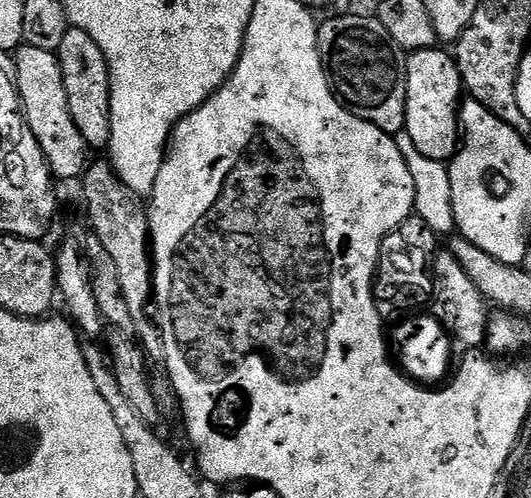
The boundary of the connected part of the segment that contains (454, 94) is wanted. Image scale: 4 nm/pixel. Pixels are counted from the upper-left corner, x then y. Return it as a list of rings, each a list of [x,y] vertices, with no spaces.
[[[442,48],[418,50],[407,57],[406,130],[410,138],[414,138],[414,146],[418,146],[426,158],[448,162],[462,143],[460,92],[465,91],[465,84],[455,59],[449,53],[447,56]]]

